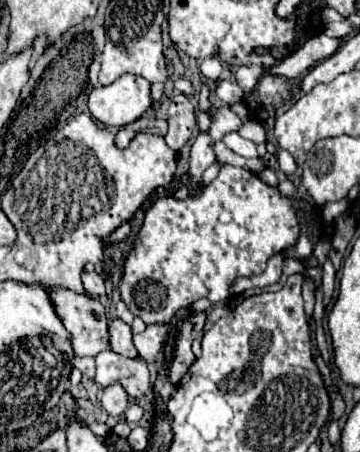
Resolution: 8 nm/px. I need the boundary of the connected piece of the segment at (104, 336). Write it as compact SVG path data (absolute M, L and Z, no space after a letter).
M48 287L48 291L52 293L52 301L56 305L56 313L60 313L60 319L64 323L64 327L72 333L72 347L74 347L74 353L78 357L96 357L100 351L108 349L110 343L108 343L108 319L106 319L106 309L104 305L98 301L98 299L92 299L88 295L78 295L74 291L68 291L68 289L52 289Z

